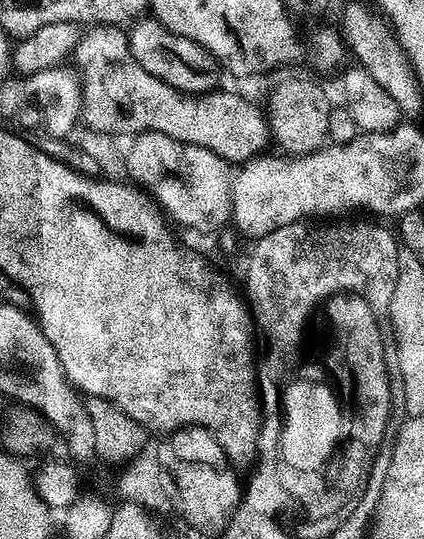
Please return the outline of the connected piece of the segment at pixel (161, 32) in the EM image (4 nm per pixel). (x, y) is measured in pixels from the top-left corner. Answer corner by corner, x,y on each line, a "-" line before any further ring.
152,16
133,21
127,35
134,60
138,60
138,64
142,64
142,68
146,68
150,76
170,84
184,94
206,94
209,90
217,89
219,82
216,81
222,75
221,67
215,56
194,39
170,32

